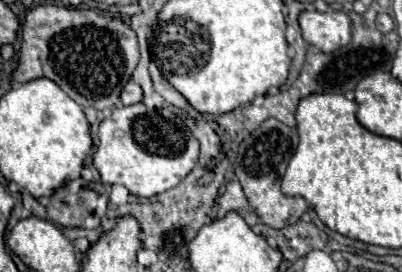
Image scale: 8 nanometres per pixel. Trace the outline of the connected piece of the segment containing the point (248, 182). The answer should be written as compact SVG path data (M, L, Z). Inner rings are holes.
M266 119L258 129L252 131L248 139L240 143L238 149L238 159L236 159L236 177L246 193L248 203L254 207L262 223L274 229L288 227L296 223L302 213L308 209L308 203L304 197L286 197L280 191L280 175L278 175L278 165L282 161L288 161L298 145L298 133L296 129L284 125L278 119Z

